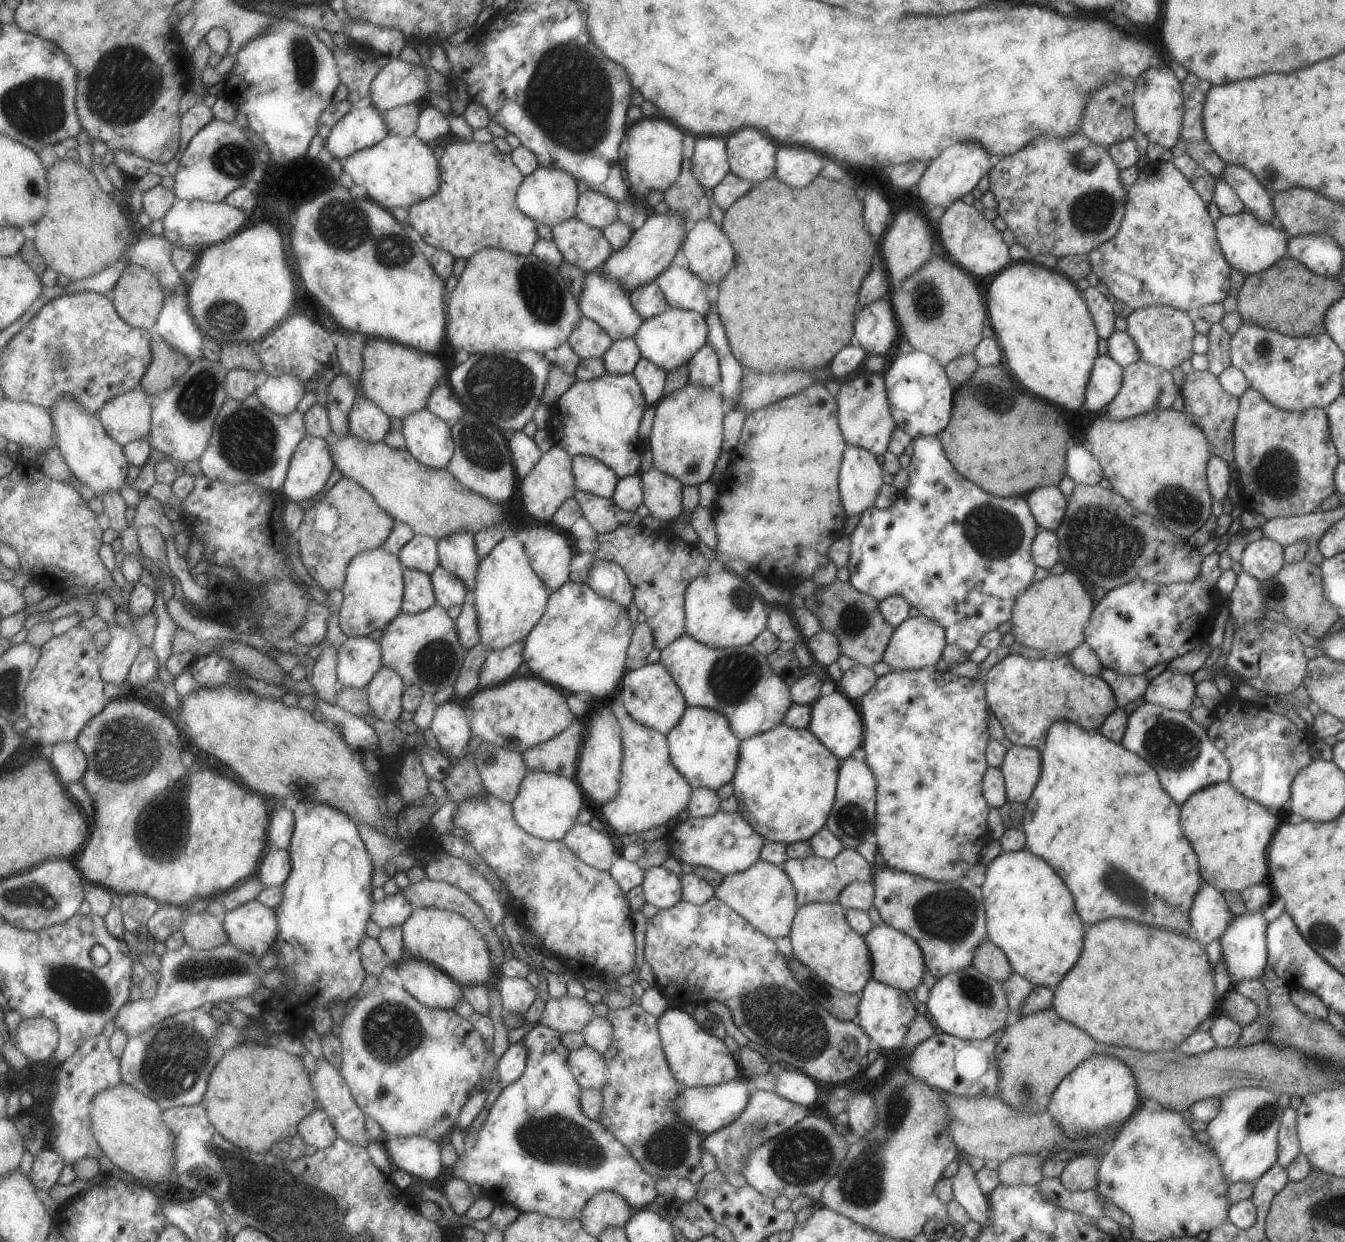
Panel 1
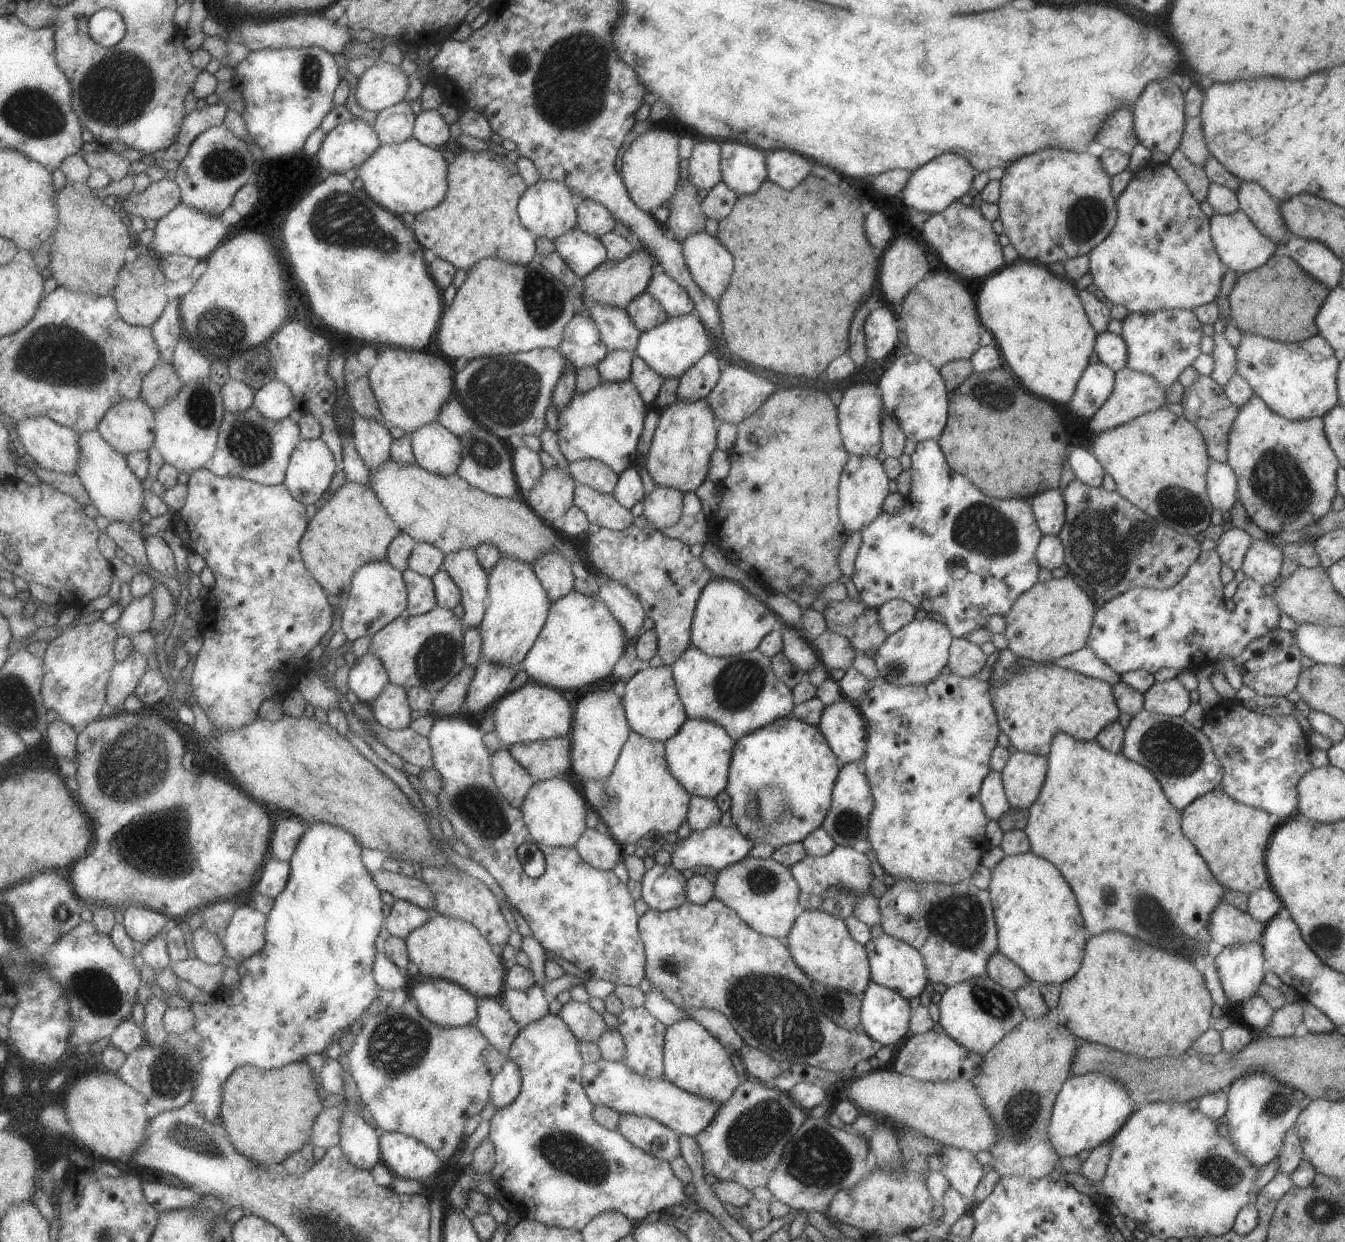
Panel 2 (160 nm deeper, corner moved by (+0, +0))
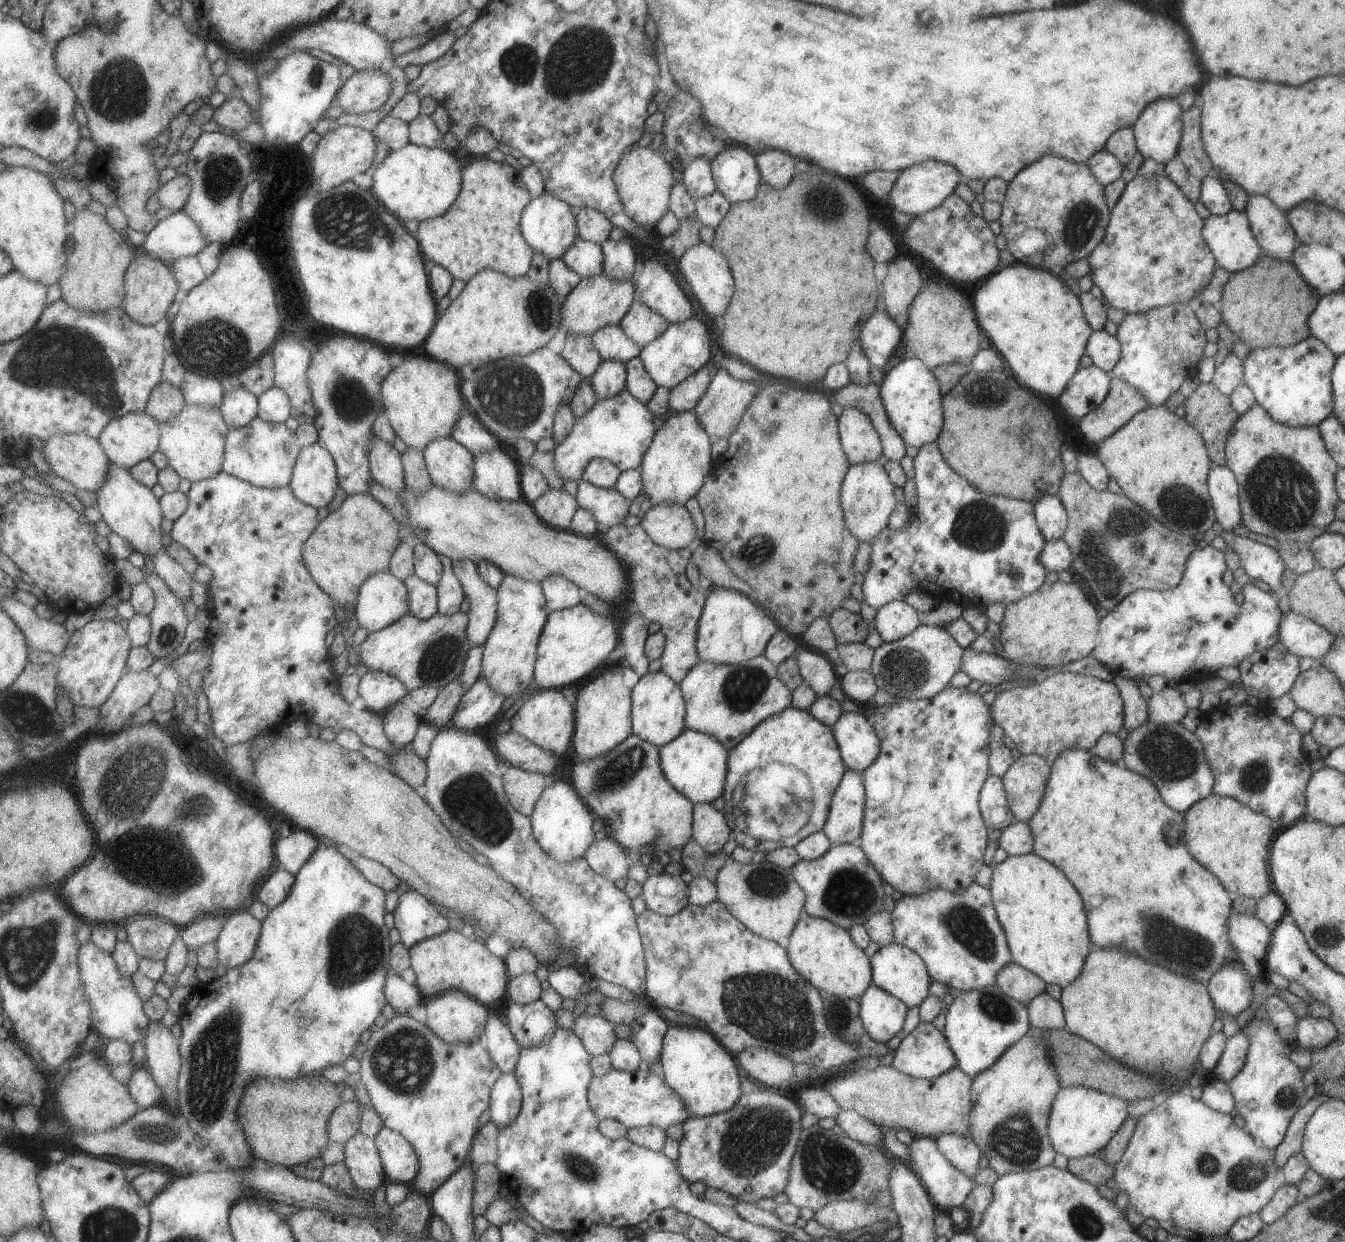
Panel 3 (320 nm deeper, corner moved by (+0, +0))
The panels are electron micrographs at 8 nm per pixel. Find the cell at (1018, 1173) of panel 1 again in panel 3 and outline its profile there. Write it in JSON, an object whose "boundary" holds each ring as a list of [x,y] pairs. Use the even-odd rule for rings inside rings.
{"boundary":[[[1030,1027],[1022,1038],[1011,1044],[1009,1048],[1005,1048],[1005,1052],[987,1070],[972,1078],[969,1136],[977,1145],[980,1153],[986,1156],[988,1167],[998,1176],[1032,1171],[1051,1165],[1055,1158],[1056,1152],[1047,1136],[1047,1121],[1052,1098],[1060,1084],[1047,1050],[1049,1050],[1047,1044],[1039,1038],[1039,1030],[1036,1027]]]}

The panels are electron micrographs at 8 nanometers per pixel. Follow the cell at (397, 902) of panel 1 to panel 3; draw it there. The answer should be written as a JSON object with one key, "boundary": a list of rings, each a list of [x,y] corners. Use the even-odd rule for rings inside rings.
{"boundary":[[[409,890],[400,896],[393,915],[395,926],[402,936],[401,942],[407,948],[443,934],[454,926],[447,914],[439,914],[432,901],[416,890]]]}

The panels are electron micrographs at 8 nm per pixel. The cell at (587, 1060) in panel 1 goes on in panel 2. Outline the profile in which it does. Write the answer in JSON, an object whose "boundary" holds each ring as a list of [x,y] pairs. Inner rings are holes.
{"boundary":[[[601,1058],[595,1064],[584,1063],[580,1081],[584,1093],[594,1107],[606,1106],[618,1112],[620,1116],[647,1117],[660,1122],[678,1135],[692,1137],[697,1134],[709,1124],[714,1112],[721,1107],[717,1103],[711,1103],[710,1100],[677,1088],[663,1076],[651,1078],[637,1074],[621,1061],[606,1061]]]}

